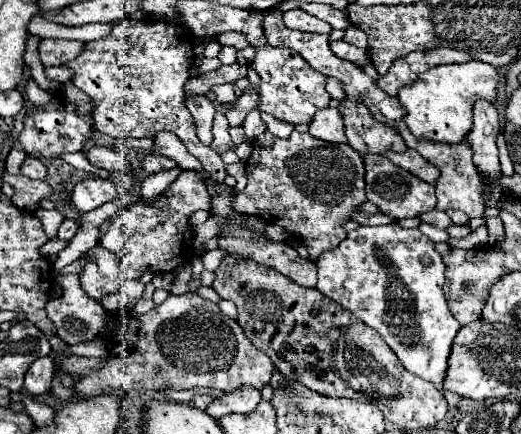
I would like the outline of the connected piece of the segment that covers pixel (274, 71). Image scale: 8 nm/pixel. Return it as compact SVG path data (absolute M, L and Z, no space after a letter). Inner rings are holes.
M270 44L254 48L254 60L250 68L262 78L258 94L260 94L260 112L272 114L278 120L286 120L292 124L310 124L312 116L330 104L330 94L324 90L326 76L318 74L306 62L302 62L300 54L294 54L290 48L274 48Z

